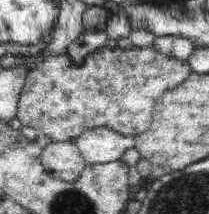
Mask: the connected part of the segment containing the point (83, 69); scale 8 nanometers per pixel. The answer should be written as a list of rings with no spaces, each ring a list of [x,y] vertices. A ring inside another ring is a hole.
[[[132,45],[127,51],[122,51],[118,47],[114,50],[104,47],[78,64],[74,64],[66,52],[60,56],[46,56],[40,64],[36,64],[27,72],[18,104],[17,119],[23,126],[35,128],[38,134],[48,136],[54,143],[69,141],[84,131],[100,127],[109,128],[122,136],[137,137],[150,128],[152,112],[162,92],[176,88],[190,73],[187,61],[162,56],[151,46],[138,48]]]

